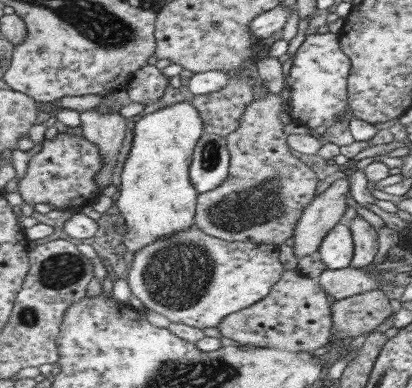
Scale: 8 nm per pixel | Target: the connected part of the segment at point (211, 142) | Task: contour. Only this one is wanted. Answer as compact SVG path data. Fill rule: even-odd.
M205 132L194 146L189 168L190 182L198 195L216 190L228 178L230 159L227 138Z

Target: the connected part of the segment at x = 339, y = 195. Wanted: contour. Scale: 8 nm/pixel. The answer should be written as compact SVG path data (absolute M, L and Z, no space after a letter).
M335 178L325 192L308 204L293 232L293 248L298 260L317 252L326 234L342 222L348 210L349 196L351 191L348 178Z

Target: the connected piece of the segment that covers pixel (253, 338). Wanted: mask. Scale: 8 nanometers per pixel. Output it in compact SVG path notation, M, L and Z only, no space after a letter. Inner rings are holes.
M283 269L278 282L262 300L229 314L217 326L222 337L256 348L280 348L286 351L321 352L329 348L332 337L332 311L328 293L318 278L302 275L298 269Z

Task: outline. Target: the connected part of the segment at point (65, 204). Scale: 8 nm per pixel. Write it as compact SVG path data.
M59 133L54 140L44 139L42 149L37 152L30 160L28 160L26 170L22 180L19 182L17 190L24 203L28 205L46 204L54 205L56 210L67 208L83 208L96 199L98 184L96 184L96 176L102 169L102 156L100 150L91 141L85 140L83 136L74 136L68 133Z

